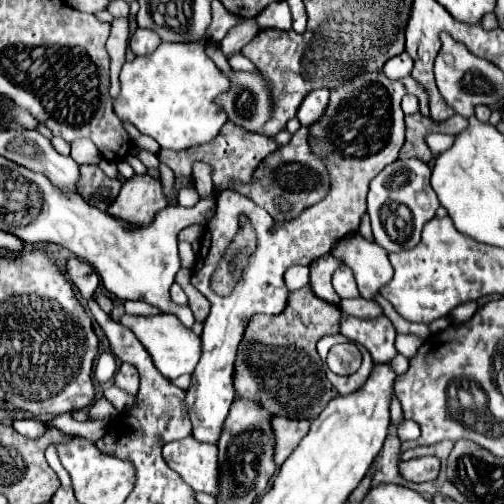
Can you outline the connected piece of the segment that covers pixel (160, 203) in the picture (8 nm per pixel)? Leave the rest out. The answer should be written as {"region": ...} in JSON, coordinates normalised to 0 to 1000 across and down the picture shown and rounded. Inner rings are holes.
{"region":[[[284,345],[244,361],[236,389],[212,421],[228,433],[252,437],[256,444],[296,444],[308,421],[327,413],[331,405],[335,401],[323,381],[319,357]]]}

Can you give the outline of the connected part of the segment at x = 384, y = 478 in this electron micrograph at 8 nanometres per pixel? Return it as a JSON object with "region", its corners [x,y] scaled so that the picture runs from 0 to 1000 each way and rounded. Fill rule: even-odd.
{"region":[[[772,857],[752,905],[748,905],[748,937],[740,944],[740,964],[748,964],[752,956],[780,956],[780,960],[800,960],[810,968],[823,972],[819,964],[843,958],[808,956],[796,937],[792,937],[792,889],[796,889],[796,873],[788,865],[788,857]]]}

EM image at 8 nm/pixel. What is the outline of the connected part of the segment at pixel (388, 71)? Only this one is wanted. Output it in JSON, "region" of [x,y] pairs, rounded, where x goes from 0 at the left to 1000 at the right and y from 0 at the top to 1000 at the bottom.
{"region":[[[800,103],[796,111],[772,115],[764,123],[764,131],[760,131],[760,143],[764,143],[768,155],[788,159],[788,155],[812,151],[815,147],[815,135],[819,135],[819,119],[815,119],[815,111],[808,111],[808,103]]]}

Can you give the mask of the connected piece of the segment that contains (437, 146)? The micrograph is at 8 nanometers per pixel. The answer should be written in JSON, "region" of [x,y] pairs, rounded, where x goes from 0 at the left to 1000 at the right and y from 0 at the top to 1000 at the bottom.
{"region":[[[859,262],[859,266],[847,270],[847,290],[855,294],[855,302],[859,302],[863,310],[867,310],[875,298],[887,298],[895,286],[899,286],[899,270],[867,266],[867,262]]]}

